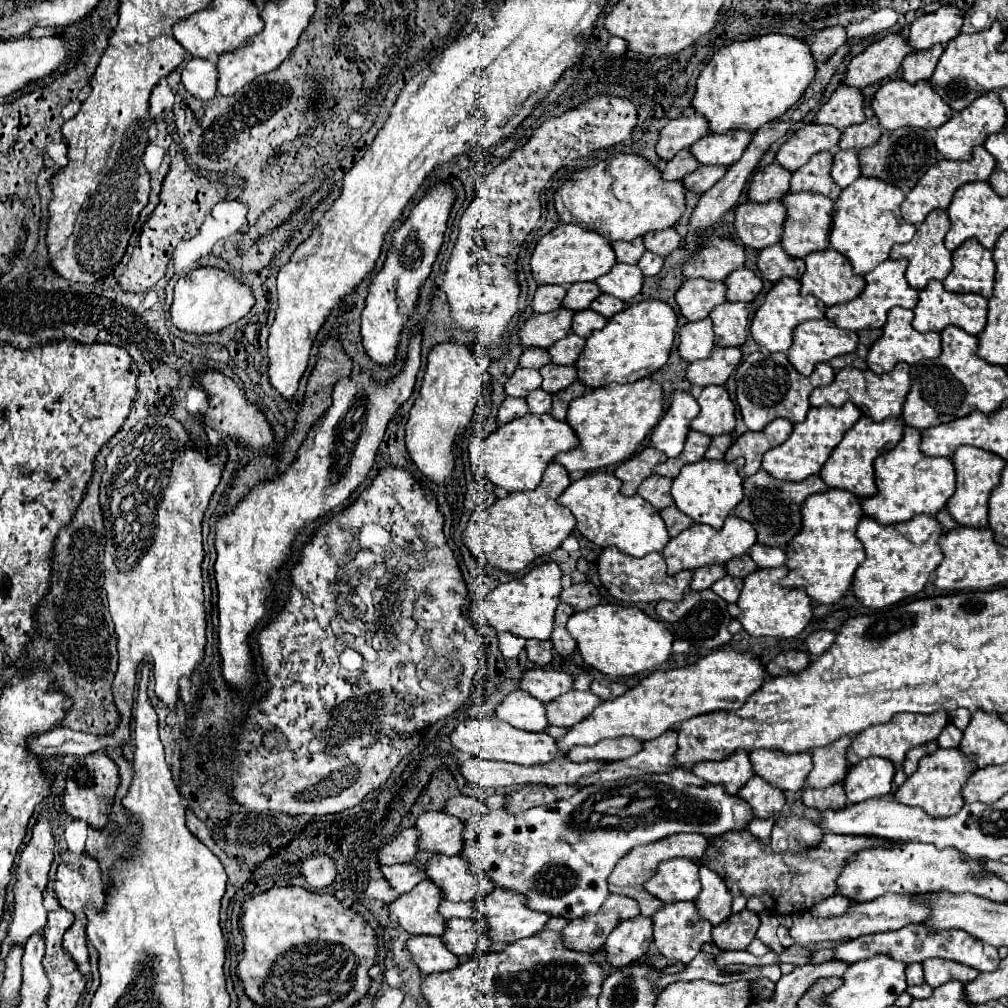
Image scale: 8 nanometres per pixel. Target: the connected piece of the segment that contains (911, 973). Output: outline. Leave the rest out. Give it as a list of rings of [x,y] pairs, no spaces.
[[[920,963],[908,965],[906,981],[908,981],[908,985],[922,985],[924,983],[924,971],[922,971],[922,965]]]

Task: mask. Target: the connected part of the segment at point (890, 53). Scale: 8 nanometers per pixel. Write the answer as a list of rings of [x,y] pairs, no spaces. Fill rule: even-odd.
[[[890,33],[880,41],[868,45],[860,55],[856,55],[846,71],[846,85],[864,89],[870,83],[878,83],[896,73],[902,59],[910,53],[906,35]]]

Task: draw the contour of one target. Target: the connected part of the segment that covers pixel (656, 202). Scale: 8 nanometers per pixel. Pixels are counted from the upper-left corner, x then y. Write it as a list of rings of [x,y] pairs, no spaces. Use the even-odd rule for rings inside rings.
[[[620,153],[610,161],[576,171],[556,193],[554,205],[564,223],[596,231],[612,241],[632,241],[648,231],[662,231],[678,223],[686,211],[682,181],[664,181],[660,171],[642,155]]]

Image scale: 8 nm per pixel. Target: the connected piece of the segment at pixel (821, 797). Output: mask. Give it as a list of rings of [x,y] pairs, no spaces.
[[[834,783],[826,789],[806,787],[802,791],[802,801],[808,807],[814,807],[818,811],[822,811],[822,809],[842,809],[842,807],[846,807],[846,791],[840,783]]]

